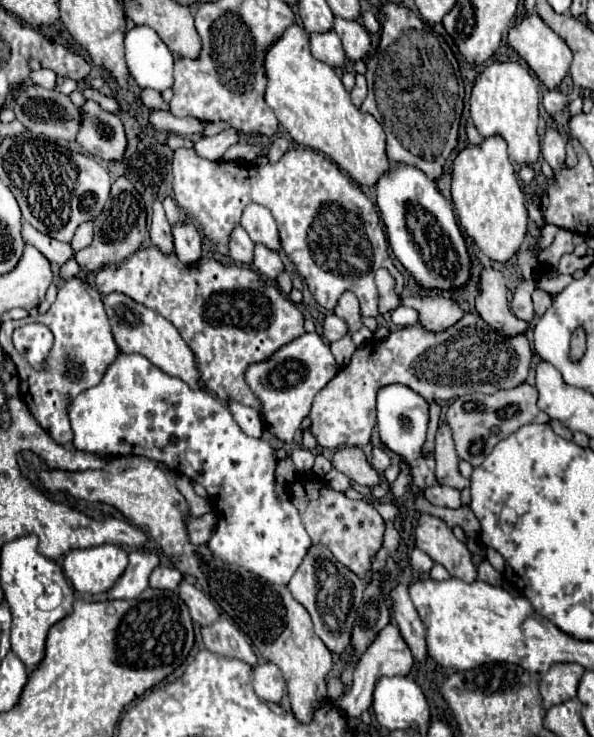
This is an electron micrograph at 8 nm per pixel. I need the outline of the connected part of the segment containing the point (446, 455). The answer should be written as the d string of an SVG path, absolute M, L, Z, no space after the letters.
M446 423L438 427L436 439L434 439L434 457L436 457L436 481L440 485L448 485L454 489L464 489L470 487L470 479L460 475L458 471L458 455L454 451L454 441L452 441L452 431Z

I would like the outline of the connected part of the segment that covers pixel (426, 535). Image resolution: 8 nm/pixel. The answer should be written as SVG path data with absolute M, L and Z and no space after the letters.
M420 515L416 521L414 535L416 547L428 553L434 563L444 565L452 577L462 579L466 583L476 581L478 571L470 551L462 541L452 535L452 529L444 521L432 515Z

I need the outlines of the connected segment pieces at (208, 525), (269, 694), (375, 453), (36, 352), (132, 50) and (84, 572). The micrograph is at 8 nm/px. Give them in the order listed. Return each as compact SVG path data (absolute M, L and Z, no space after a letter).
M212 511L204 513L202 517L196 517L196 519L190 519L190 521L188 521L190 541L196 543L196 545L210 541L214 529L216 529L216 515L214 515Z
M264 663L254 669L254 691L264 701L280 703L286 689L282 671L274 663Z
M374 447L374 449L372 449L372 459L370 459L370 463L372 463L372 467L374 467L378 473L382 473L384 469L390 467L390 457L386 455L384 449Z
M38 323L22 325L14 331L14 347L32 367L42 369L44 357L52 347L52 333Z
M146 25L128 29L124 35L124 51L130 77L138 87L150 87L160 93L172 87L174 55L154 29Z
M120 545L76 549L64 557L62 569L80 595L110 591L128 567L128 551Z

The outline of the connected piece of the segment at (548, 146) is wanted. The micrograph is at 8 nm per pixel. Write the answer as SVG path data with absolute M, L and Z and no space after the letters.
M546 129L542 143L542 157L556 173L564 167L564 155L566 155L564 147L566 147L566 139L556 129Z

